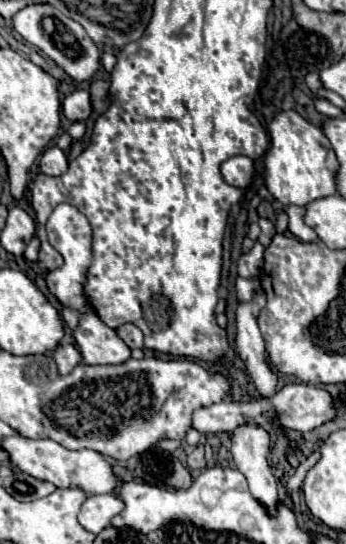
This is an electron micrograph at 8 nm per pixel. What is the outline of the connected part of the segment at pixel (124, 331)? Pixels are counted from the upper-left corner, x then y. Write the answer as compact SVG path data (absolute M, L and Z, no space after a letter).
M135 324L119 326L117 334L129 348L143 348L143 334L141 334L141 330Z

